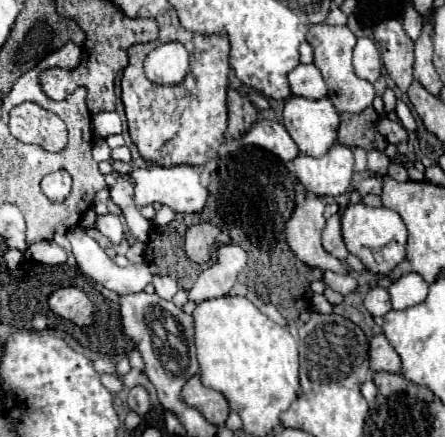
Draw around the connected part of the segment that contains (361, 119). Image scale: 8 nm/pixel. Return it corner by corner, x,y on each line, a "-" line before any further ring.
367,107
363,113
341,113
341,125
339,125
339,143
347,147
363,147
367,151
371,149
387,149
387,139
379,135
377,131
377,111
373,107

